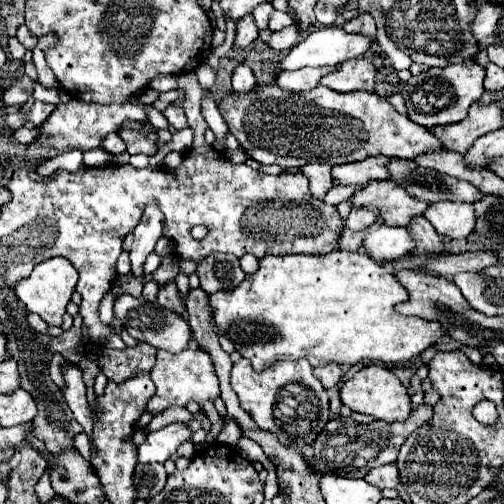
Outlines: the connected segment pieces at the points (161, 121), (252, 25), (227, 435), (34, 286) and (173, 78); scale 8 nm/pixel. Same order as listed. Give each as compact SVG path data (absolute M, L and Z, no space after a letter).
M148 105L146 113L148 113L148 121L154 125L154 129L168 129L168 119L158 109Z
M252 13L244 15L238 25L236 25L236 41L234 41L234 47L246 47L250 45L256 37L258 37L258 27L256 27L256 21L252 17Z
M228 417L228 419L226 419L226 423L224 423L224 429L222 429L222 431L220 431L220 435L218 435L218 443L232 445L232 447L234 447L234 445L238 443L240 435L242 435L242 429L240 429L240 425L236 423L236 419Z
M52 257L46 263L36 265L32 275L26 281L20 281L14 291L16 291L16 297L24 303L24 307L30 313L40 315L48 325L60 327L62 325L62 317L66 315L66 305L70 303L70 297L74 293L76 281L78 281L78 273L70 265L70 261L64 259L64 257Z
M164 75L164 77L156 77L156 81L150 81L150 87L156 89L156 91L178 89L178 77L180 77L180 75Z

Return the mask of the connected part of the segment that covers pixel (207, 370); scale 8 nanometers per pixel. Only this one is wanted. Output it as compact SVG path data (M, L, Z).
M184 349L182 353L168 353L168 351L158 351L156 355L156 365L152 367L150 373L154 385L156 385L156 393L148 399L146 411L152 415L158 415L162 411L166 411L172 405L178 407L186 407L190 401L196 401L198 405L204 401L212 401L220 395L220 387L218 387L218 377L214 373L214 365L212 359L206 351L202 349Z

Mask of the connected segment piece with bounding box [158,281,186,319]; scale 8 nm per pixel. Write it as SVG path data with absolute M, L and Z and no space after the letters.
M176 281L164 283L164 287L158 293L158 303L164 309L170 309L170 311L174 311L174 313L178 313L178 315L182 315L186 319L186 305L184 305L184 299L180 297Z

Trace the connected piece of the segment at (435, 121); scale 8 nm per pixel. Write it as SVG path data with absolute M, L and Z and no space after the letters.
M466 59L460 65L446 65L444 69L432 67L426 73L420 73L418 77L410 77L402 87L402 95L408 107L408 117L426 129L434 125L458 123L460 119L466 117L470 105L482 97L484 77L486 69L474 59Z

